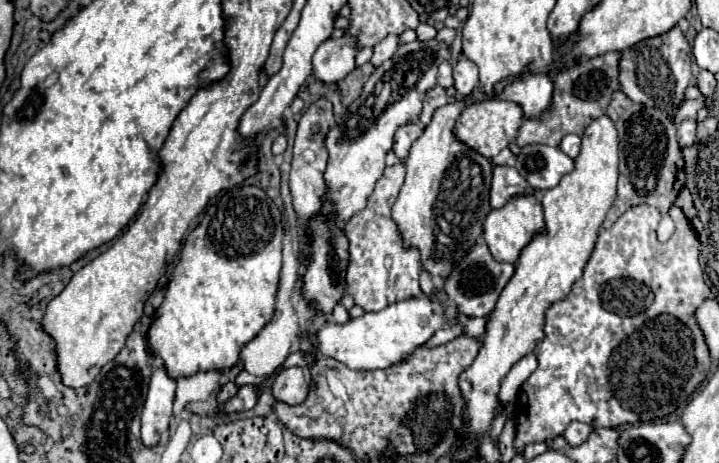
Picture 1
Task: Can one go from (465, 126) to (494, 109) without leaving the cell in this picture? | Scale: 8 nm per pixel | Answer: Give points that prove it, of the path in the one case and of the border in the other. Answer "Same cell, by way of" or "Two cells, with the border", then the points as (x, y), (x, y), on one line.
Same cell, by way of (465, 122), (482, 105)

